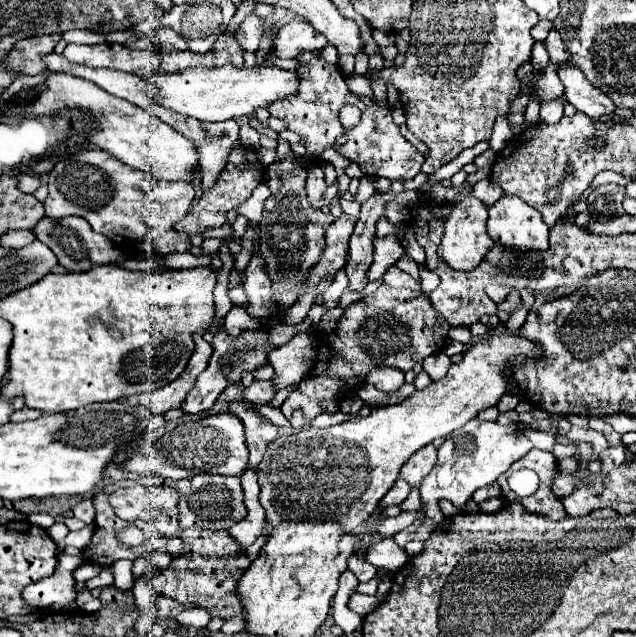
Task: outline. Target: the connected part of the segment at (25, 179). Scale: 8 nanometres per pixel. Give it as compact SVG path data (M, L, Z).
M17 174L17 186L19 190L25 190L25 192L35 192L41 184L43 184L43 176L33 176L33 174Z

